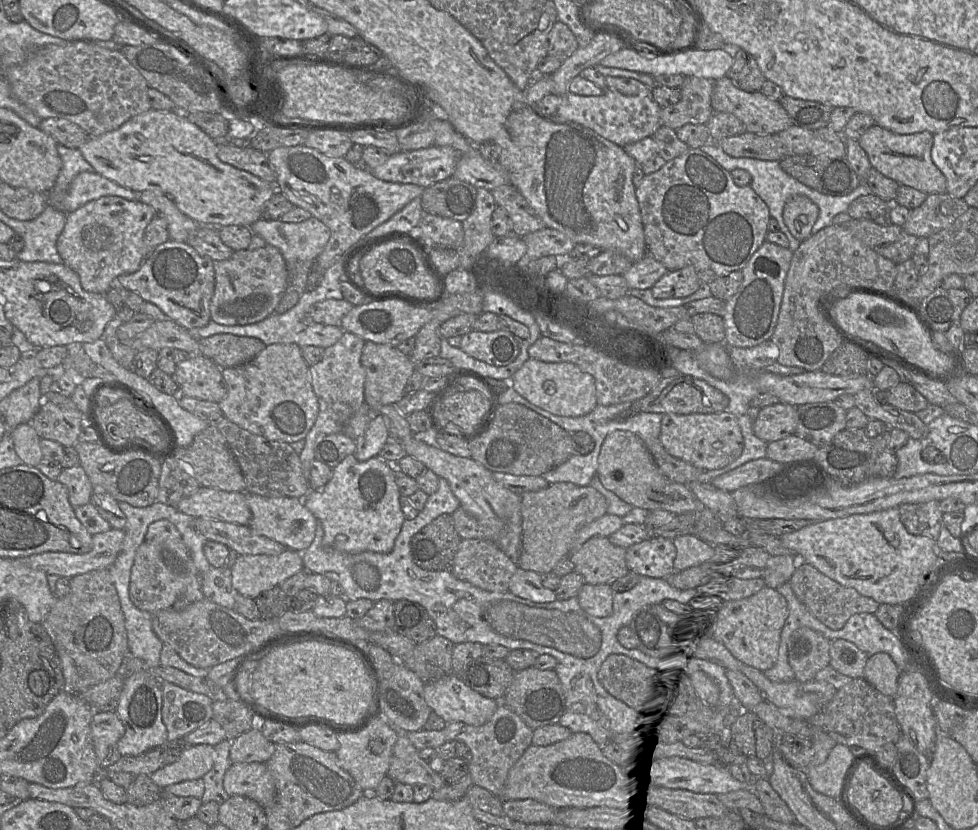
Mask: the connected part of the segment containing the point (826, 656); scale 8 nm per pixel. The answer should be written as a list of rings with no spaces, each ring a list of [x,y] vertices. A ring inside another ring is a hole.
[[[801,627],[794,631],[788,640],[788,662],[794,672],[794,680],[800,684],[811,681],[817,672],[830,664],[830,645],[831,641],[821,633],[808,627]]]

